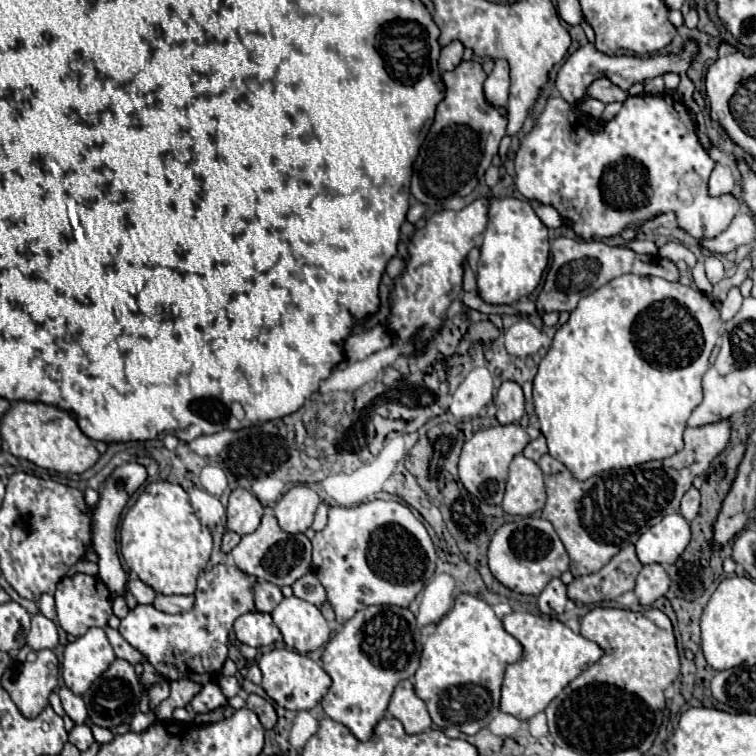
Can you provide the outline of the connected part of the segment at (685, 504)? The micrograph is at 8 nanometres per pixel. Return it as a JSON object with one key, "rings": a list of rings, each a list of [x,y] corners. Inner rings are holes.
{"rings":[[[691,487],[687,491],[687,495],[683,495],[683,499],[681,499],[681,515],[687,521],[691,521],[699,513],[699,499],[701,499],[701,495],[699,495],[699,491],[695,487]]]}

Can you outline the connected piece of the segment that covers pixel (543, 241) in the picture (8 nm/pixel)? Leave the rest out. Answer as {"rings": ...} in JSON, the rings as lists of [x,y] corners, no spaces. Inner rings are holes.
{"rings":[[[491,197],[489,223],[479,247],[477,267],[477,293],[485,303],[515,303],[519,297],[529,295],[541,281],[541,273],[549,259],[547,227],[535,215],[527,201],[517,197]]]}

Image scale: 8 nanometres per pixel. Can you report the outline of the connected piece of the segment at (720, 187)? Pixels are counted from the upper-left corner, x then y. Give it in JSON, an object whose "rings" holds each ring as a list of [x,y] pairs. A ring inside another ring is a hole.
{"rings":[[[715,165],[711,179],[709,179],[709,193],[711,195],[723,195],[731,193],[735,189],[735,177],[727,165]]]}

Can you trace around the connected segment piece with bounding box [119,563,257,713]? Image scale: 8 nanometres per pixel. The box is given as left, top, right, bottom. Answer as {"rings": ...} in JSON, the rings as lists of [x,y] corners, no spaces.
{"rings":[[[215,565],[209,571],[201,573],[195,591],[195,605],[187,613],[167,615],[157,611],[153,605],[139,605],[121,619],[119,633],[125,641],[147,655],[147,661],[169,681],[191,679],[203,685],[203,689],[193,697],[191,705],[195,713],[209,713],[217,707],[227,705],[227,697],[217,687],[215,679],[227,659],[227,641],[233,621],[247,613],[255,611],[253,587],[257,579],[229,565]]]}

